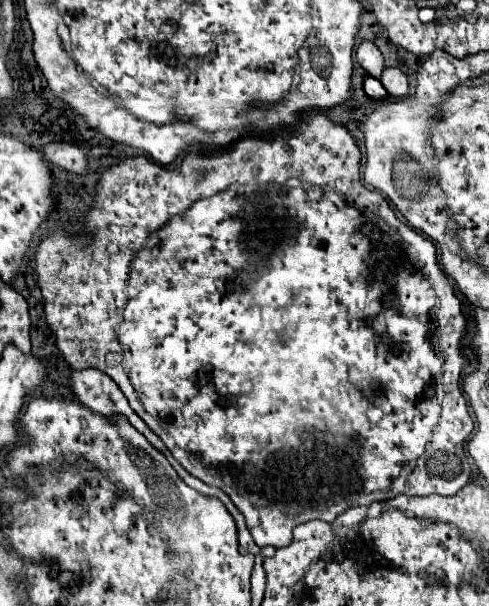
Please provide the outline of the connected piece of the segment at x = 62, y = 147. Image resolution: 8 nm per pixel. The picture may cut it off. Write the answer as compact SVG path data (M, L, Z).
M48 143L42 147L42 155L66 169L66 171L72 171L72 173L86 173L86 155L76 147L76 145L70 145L70 143Z

